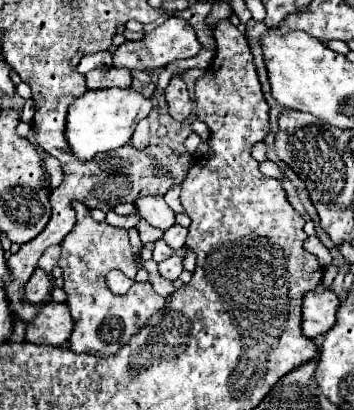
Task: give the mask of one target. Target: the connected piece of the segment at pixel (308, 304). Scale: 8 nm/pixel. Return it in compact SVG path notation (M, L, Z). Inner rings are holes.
M324 286L306 292L302 300L302 334L308 338L316 338L328 332L336 322L338 306L338 296Z

